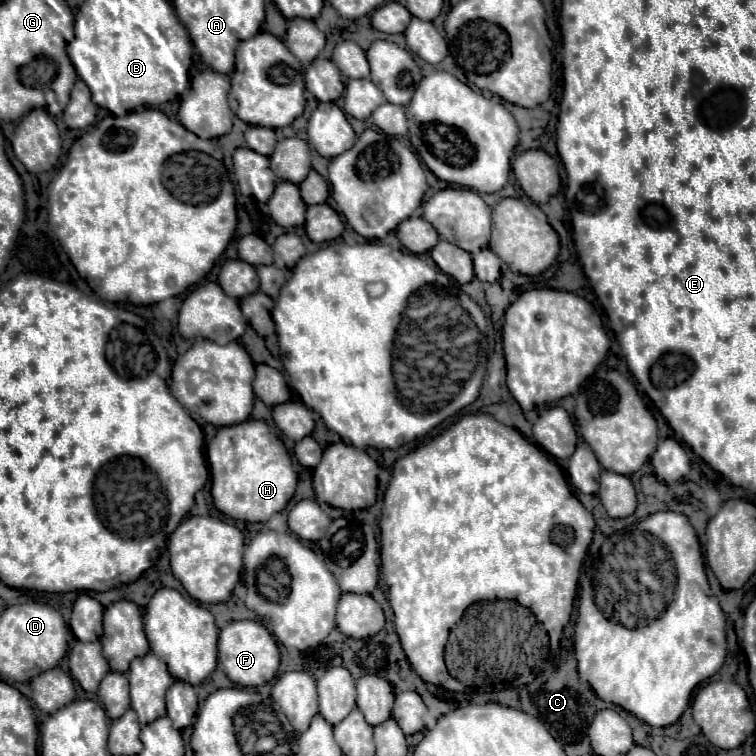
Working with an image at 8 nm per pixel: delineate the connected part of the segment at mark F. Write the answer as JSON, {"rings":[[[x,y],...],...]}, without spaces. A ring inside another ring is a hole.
{"rings":[[[254,620],[230,622],[218,638],[218,662],[226,676],[240,686],[262,686],[270,682],[280,666],[280,650],[272,634]]]}

